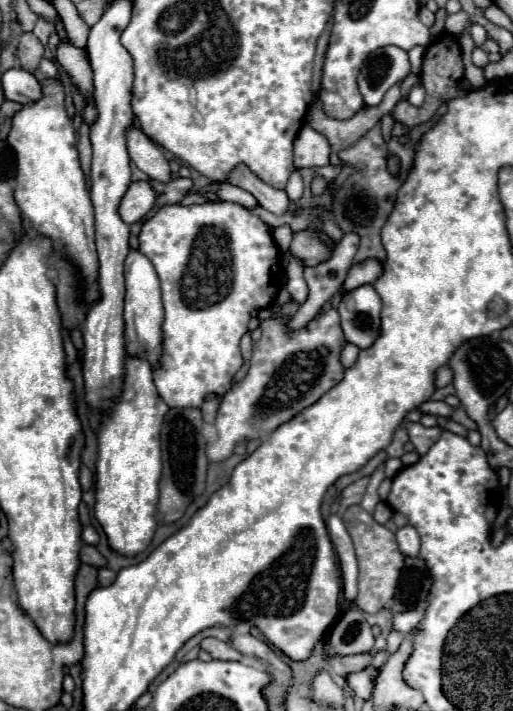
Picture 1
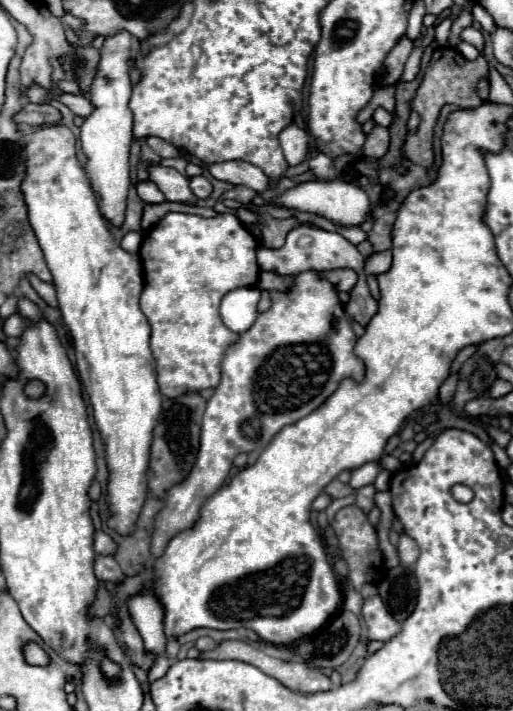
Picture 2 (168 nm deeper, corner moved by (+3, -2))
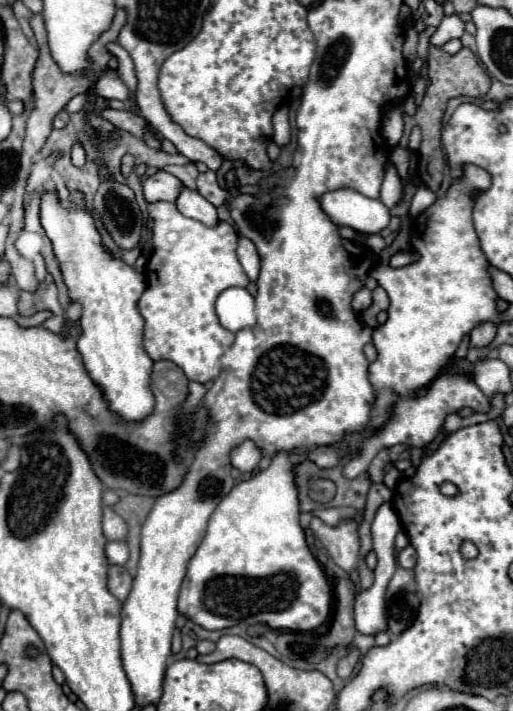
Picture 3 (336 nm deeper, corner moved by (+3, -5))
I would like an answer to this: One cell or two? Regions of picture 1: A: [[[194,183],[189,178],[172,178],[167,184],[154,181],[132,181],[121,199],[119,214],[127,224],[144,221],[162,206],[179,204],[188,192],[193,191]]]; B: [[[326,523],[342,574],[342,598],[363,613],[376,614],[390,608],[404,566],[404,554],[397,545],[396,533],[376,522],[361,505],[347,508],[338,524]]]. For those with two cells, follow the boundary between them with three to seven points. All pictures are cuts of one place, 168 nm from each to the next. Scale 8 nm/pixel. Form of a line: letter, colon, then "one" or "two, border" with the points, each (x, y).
A: two, border (150, 181), (149, 183), (157, 195), (151, 209), (152, 213)
B: two, border (340, 520), (352, 540), (357, 560), (357, 592), (352, 602)

